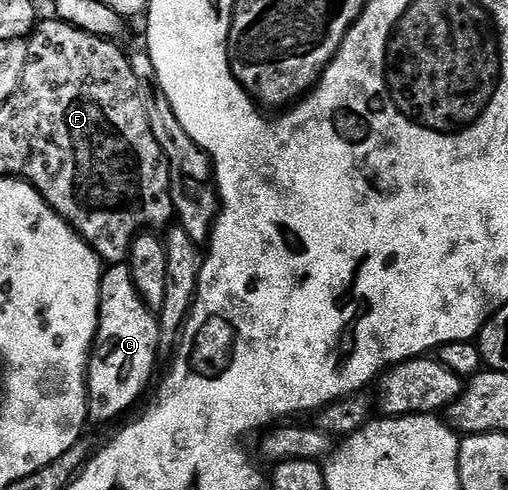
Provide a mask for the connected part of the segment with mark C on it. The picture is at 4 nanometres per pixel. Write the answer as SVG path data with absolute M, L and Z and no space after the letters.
M126 263L110 265L103 273L103 284L99 288L99 333L95 336L95 343L91 353L91 361L87 364L87 414L92 421L95 420L115 420L122 412L127 412L143 396L143 391L147 388L147 383L151 380L151 375L155 372L155 356L160 355L159 351L159 317L148 307L141 298L137 286L133 286L133 276L127 269Z

